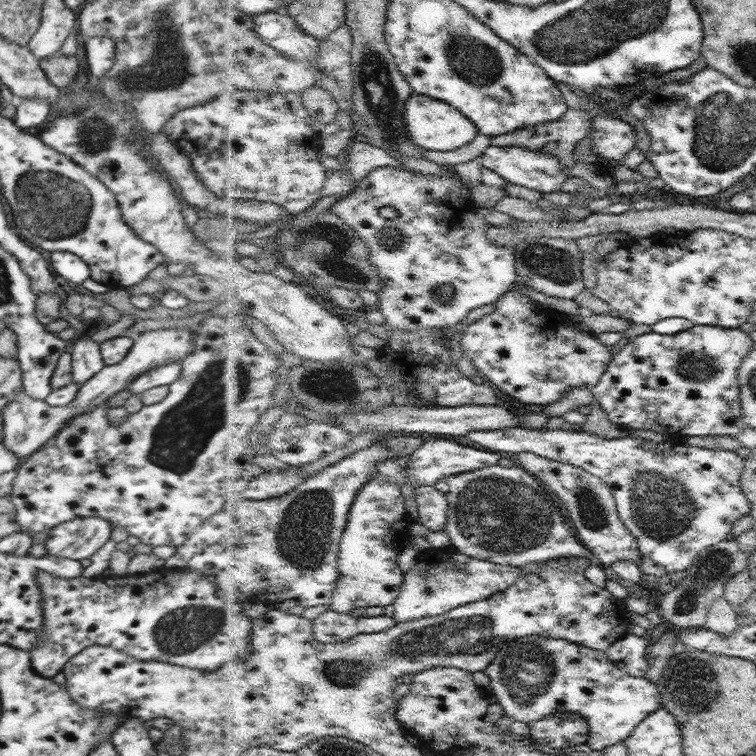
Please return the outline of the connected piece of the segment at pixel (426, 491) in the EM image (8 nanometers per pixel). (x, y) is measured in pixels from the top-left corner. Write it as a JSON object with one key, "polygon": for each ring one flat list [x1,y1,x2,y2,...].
{"polygon":[[424,485,415,490,420,506,421,523,431,531,446,531,450,521,450,500,437,486]]}

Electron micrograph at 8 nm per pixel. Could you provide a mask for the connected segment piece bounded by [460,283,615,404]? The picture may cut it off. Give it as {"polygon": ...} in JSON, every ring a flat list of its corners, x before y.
{"polygon":[[517,284,496,304,493,313,472,323,462,335,463,349,478,371,514,399,525,404,552,404,570,394,574,388,598,387,615,358,612,346,604,344,601,337,584,332,577,327,572,315,558,312,543,304,536,305,528,292,528,284]]}

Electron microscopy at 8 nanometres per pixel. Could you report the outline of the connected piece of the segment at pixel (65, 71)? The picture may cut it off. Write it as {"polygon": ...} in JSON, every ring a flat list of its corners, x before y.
{"polygon":[[62,52,40,59,39,65,50,84,58,89,73,85,79,68,76,56,68,57]]}

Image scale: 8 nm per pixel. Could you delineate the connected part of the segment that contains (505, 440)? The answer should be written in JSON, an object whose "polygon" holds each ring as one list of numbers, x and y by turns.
{"polygon":[[521,426,500,430,475,430,474,432,471,432,469,436,477,446,486,446,486,449,490,451,515,452,520,456,538,454,542,457,551,458,552,460,575,464,592,474,598,475,602,480,608,482,608,485,613,489,617,503,619,504,620,515,623,517,628,528,632,530,632,534,634,534,634,536,636,536,640,541,642,556,644,558,652,559,657,565,666,569,667,573,686,571,686,569,690,569,692,561,696,560,696,558,700,556,700,553,704,552,704,549,708,549,709,547,725,541,726,535,732,531,733,525,744,516,749,515,750,512,748,500,746,499,746,495,744,495,742,486,740,485,740,475,745,465,745,459,736,454,736,451,722,449,714,450,696,446,673,444,670,440,666,442,666,444,660,444,660,442,648,442,648,440,640,440,640,438,632,438,631,436,626,438,604,438,584,430,568,431,562,429,532,429,523,428]]}

